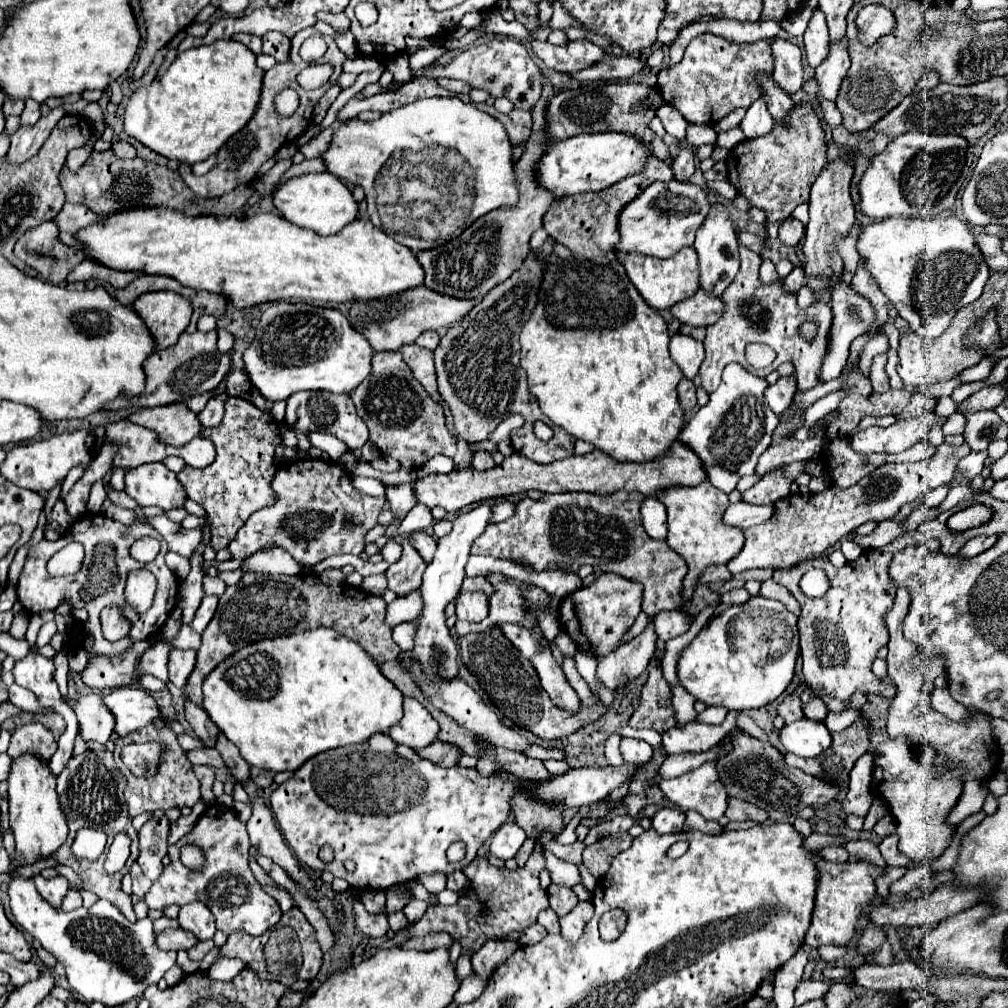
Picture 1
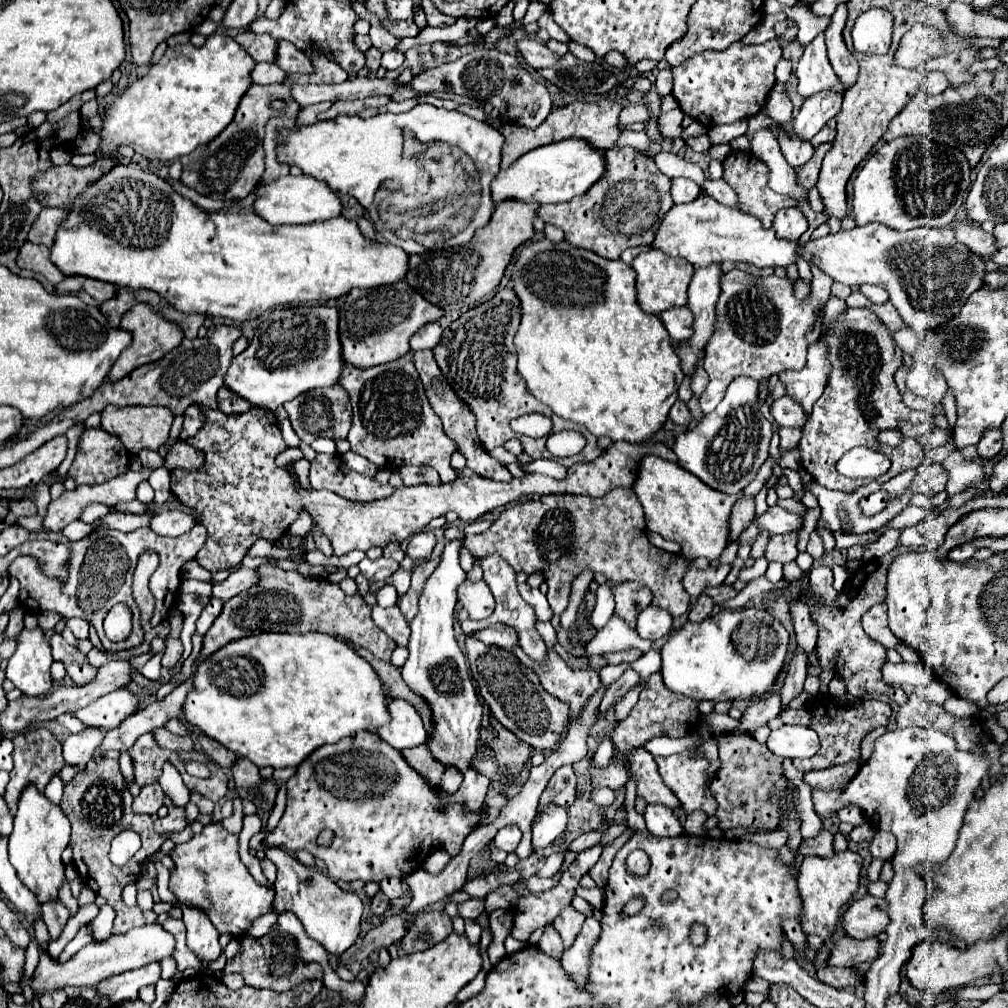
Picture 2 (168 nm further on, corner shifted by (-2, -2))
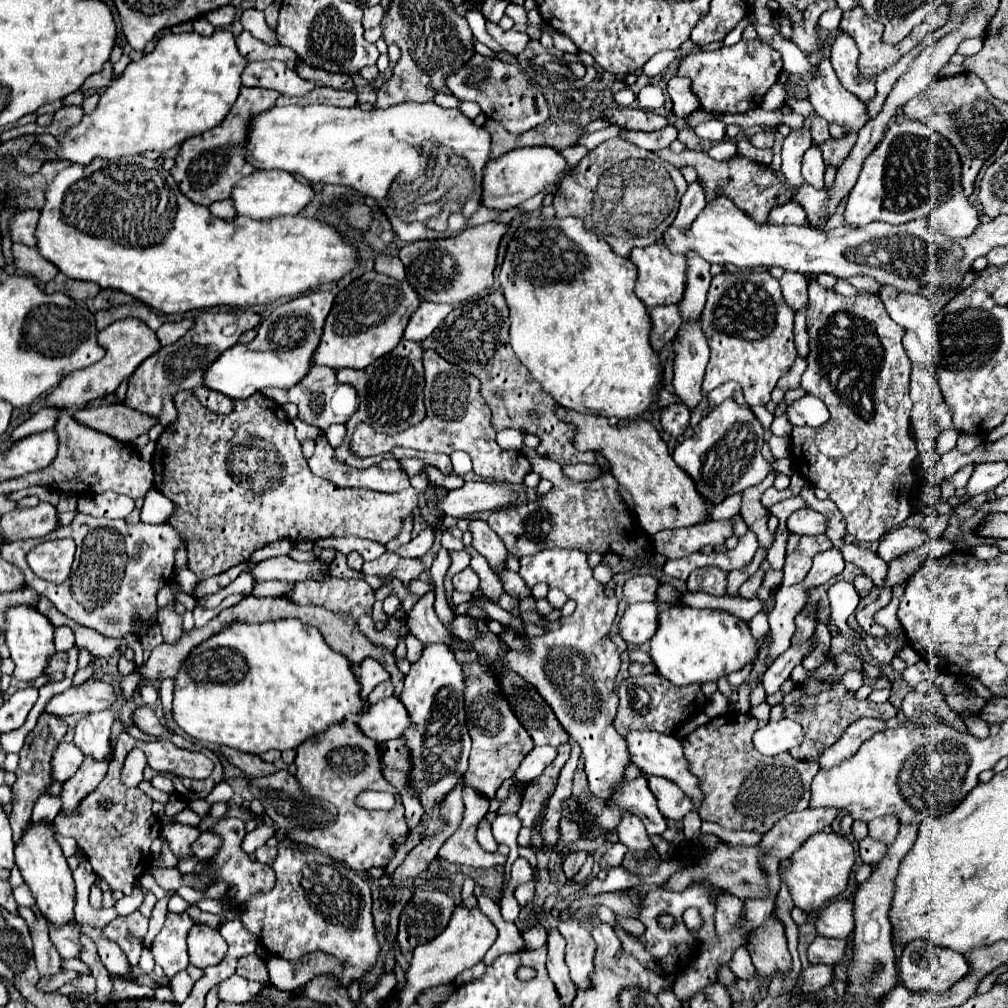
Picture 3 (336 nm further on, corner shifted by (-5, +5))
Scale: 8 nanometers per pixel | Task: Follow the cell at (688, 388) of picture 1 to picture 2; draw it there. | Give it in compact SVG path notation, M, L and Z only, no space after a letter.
M680 400L670 408L668 418L670 418L674 424L678 424L678 426L688 426L688 424L690 424L690 420L692 420L692 416L690 416L690 412L688 412L686 404L684 404L684 402L680 402Z

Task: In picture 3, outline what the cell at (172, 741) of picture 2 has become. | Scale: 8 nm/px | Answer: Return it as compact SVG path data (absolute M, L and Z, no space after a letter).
M147 705L139 707L139 709L133 713L133 721L135 721L135 725L137 725L141 731L145 731L145 733L149 733L149 735L153 735L153 737L161 737L163 733L169 731L165 725L161 725L161 721L159 721L157 715L155 715L155 711L149 709Z

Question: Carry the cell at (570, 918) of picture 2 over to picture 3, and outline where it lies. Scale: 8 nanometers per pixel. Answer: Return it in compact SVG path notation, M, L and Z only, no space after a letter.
M563 917L557 929L567 941L565 961L571 969L573 983L585 985L585 977L593 971L593 937L589 937L589 927L583 927L575 917Z

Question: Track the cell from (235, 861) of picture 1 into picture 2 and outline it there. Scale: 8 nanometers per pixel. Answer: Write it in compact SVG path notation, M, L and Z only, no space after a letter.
M220 822L204 826L204 830L190 842L178 844L170 856L176 864L170 872L170 892L176 900L192 902L204 910L218 932L242 936L250 928L252 920L272 910L274 890L252 878L238 856L238 836L230 834Z

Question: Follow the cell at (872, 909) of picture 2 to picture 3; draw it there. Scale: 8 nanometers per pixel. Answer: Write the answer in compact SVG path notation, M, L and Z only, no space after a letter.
M847 899L835 901L829 907L821 909L817 919L817 933L825 937L835 937L835 939L849 937L855 929L853 911L855 911L855 903Z

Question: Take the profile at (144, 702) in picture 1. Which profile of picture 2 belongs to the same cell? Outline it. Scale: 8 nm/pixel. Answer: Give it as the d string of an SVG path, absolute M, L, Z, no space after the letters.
M118 688L102 698L98 698L94 704L80 708L78 712L70 712L72 716L76 716L78 720L82 720L84 724L96 726L96 728L116 728L126 716L134 714L138 706L138 700L132 692L128 692L126 688Z

